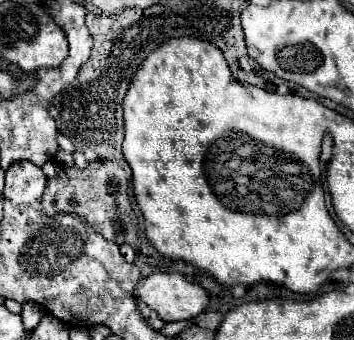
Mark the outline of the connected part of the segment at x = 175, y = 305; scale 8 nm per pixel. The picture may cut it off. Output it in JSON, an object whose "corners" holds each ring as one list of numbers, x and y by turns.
{"corners":[[153,273,141,279,135,287,135,299,143,301,149,309,153,309,163,321,183,321,199,315,207,303,209,295,195,283,189,283,181,273]]}

